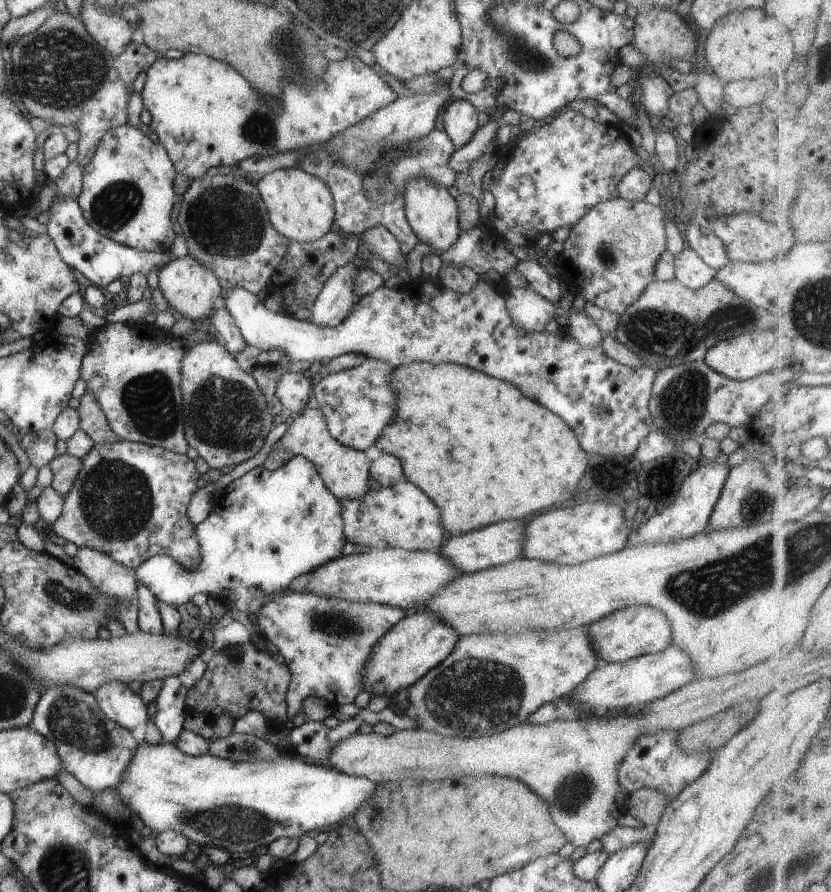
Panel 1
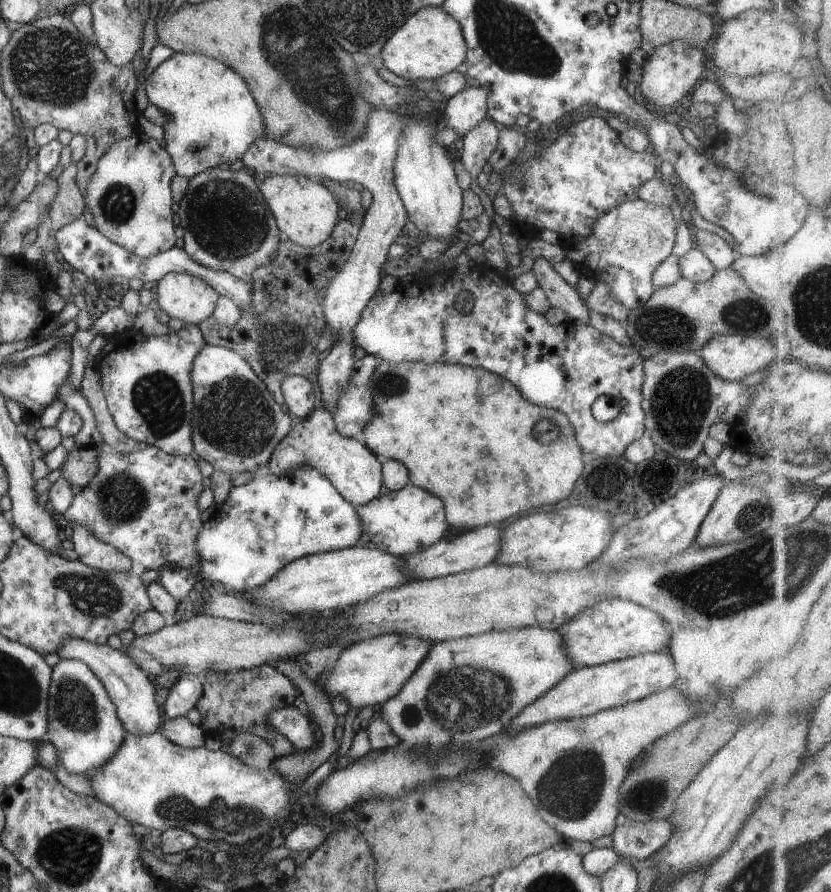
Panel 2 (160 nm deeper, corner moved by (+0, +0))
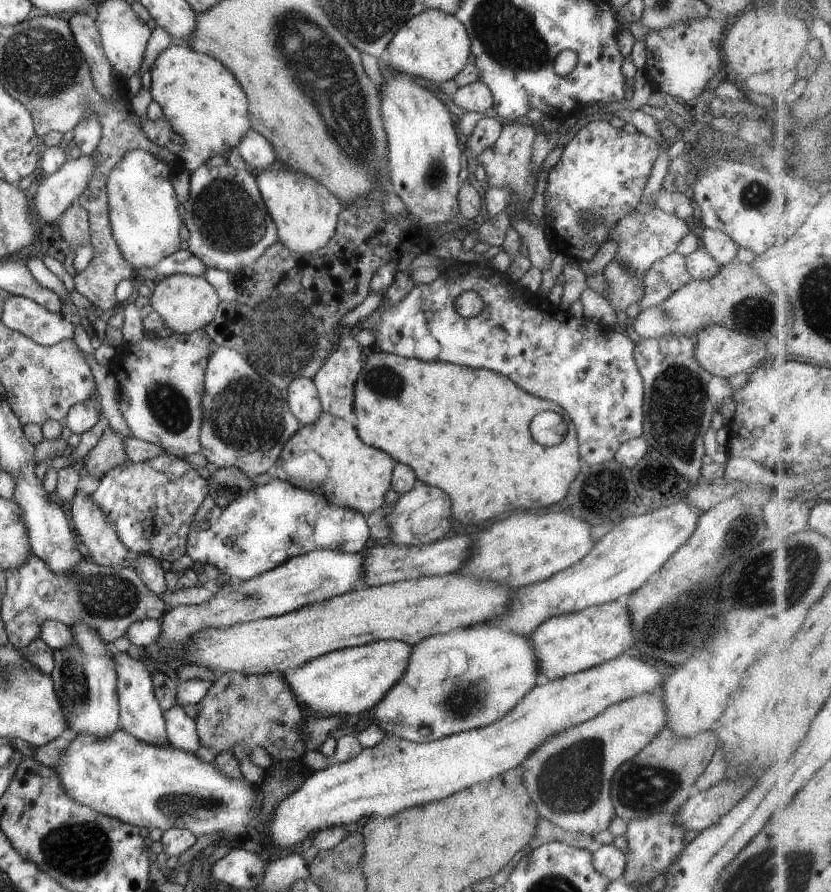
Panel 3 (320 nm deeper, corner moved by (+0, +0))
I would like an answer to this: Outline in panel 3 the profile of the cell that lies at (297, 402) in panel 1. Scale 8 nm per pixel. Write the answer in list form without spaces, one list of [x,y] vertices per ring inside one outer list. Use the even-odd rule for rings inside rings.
[[[299,377],[291,380],[285,393],[289,410],[301,426],[313,424],[319,418],[322,408],[312,379]]]

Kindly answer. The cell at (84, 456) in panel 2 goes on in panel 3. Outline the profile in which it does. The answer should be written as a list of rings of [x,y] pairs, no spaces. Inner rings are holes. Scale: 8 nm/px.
[[[106,427],[99,440],[83,458],[83,465],[90,476],[100,479],[109,469],[129,461],[124,451],[124,438]]]

